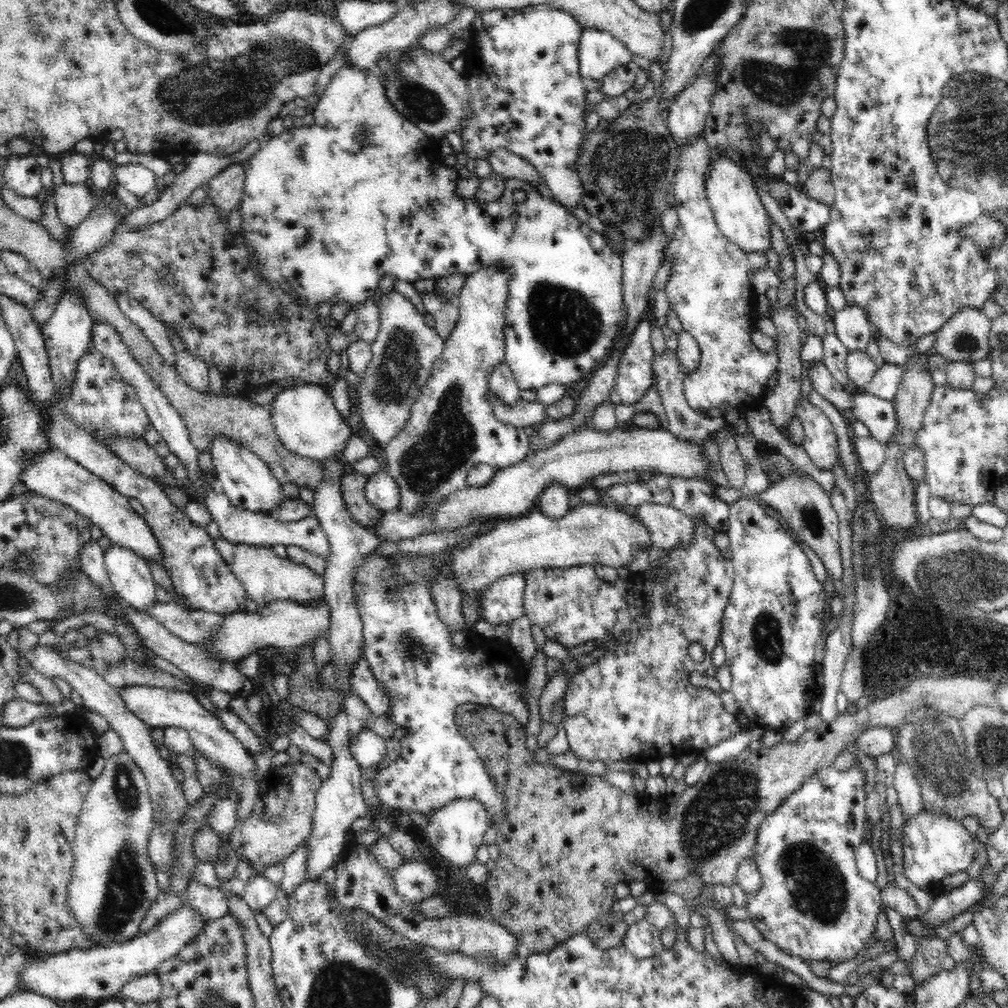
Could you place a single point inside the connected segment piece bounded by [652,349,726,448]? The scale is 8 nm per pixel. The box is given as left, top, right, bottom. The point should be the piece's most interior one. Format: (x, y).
(686, 423)

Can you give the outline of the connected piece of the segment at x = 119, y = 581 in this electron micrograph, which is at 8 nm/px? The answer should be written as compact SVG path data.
M111 542L108 549L104 551L104 566L118 597L128 602L128 605L136 607L136 610L149 613L151 604L154 604L157 600L156 583L152 579L146 559L128 549L128 547Z

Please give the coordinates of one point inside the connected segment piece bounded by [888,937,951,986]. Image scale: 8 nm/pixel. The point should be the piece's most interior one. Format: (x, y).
(931, 957)

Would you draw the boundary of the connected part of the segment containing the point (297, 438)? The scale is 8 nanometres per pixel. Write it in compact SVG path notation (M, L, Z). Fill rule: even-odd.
M308 383L285 387L275 395L268 411L272 415L277 437L293 454L320 463L344 454L351 429L337 414L330 392L324 387Z

